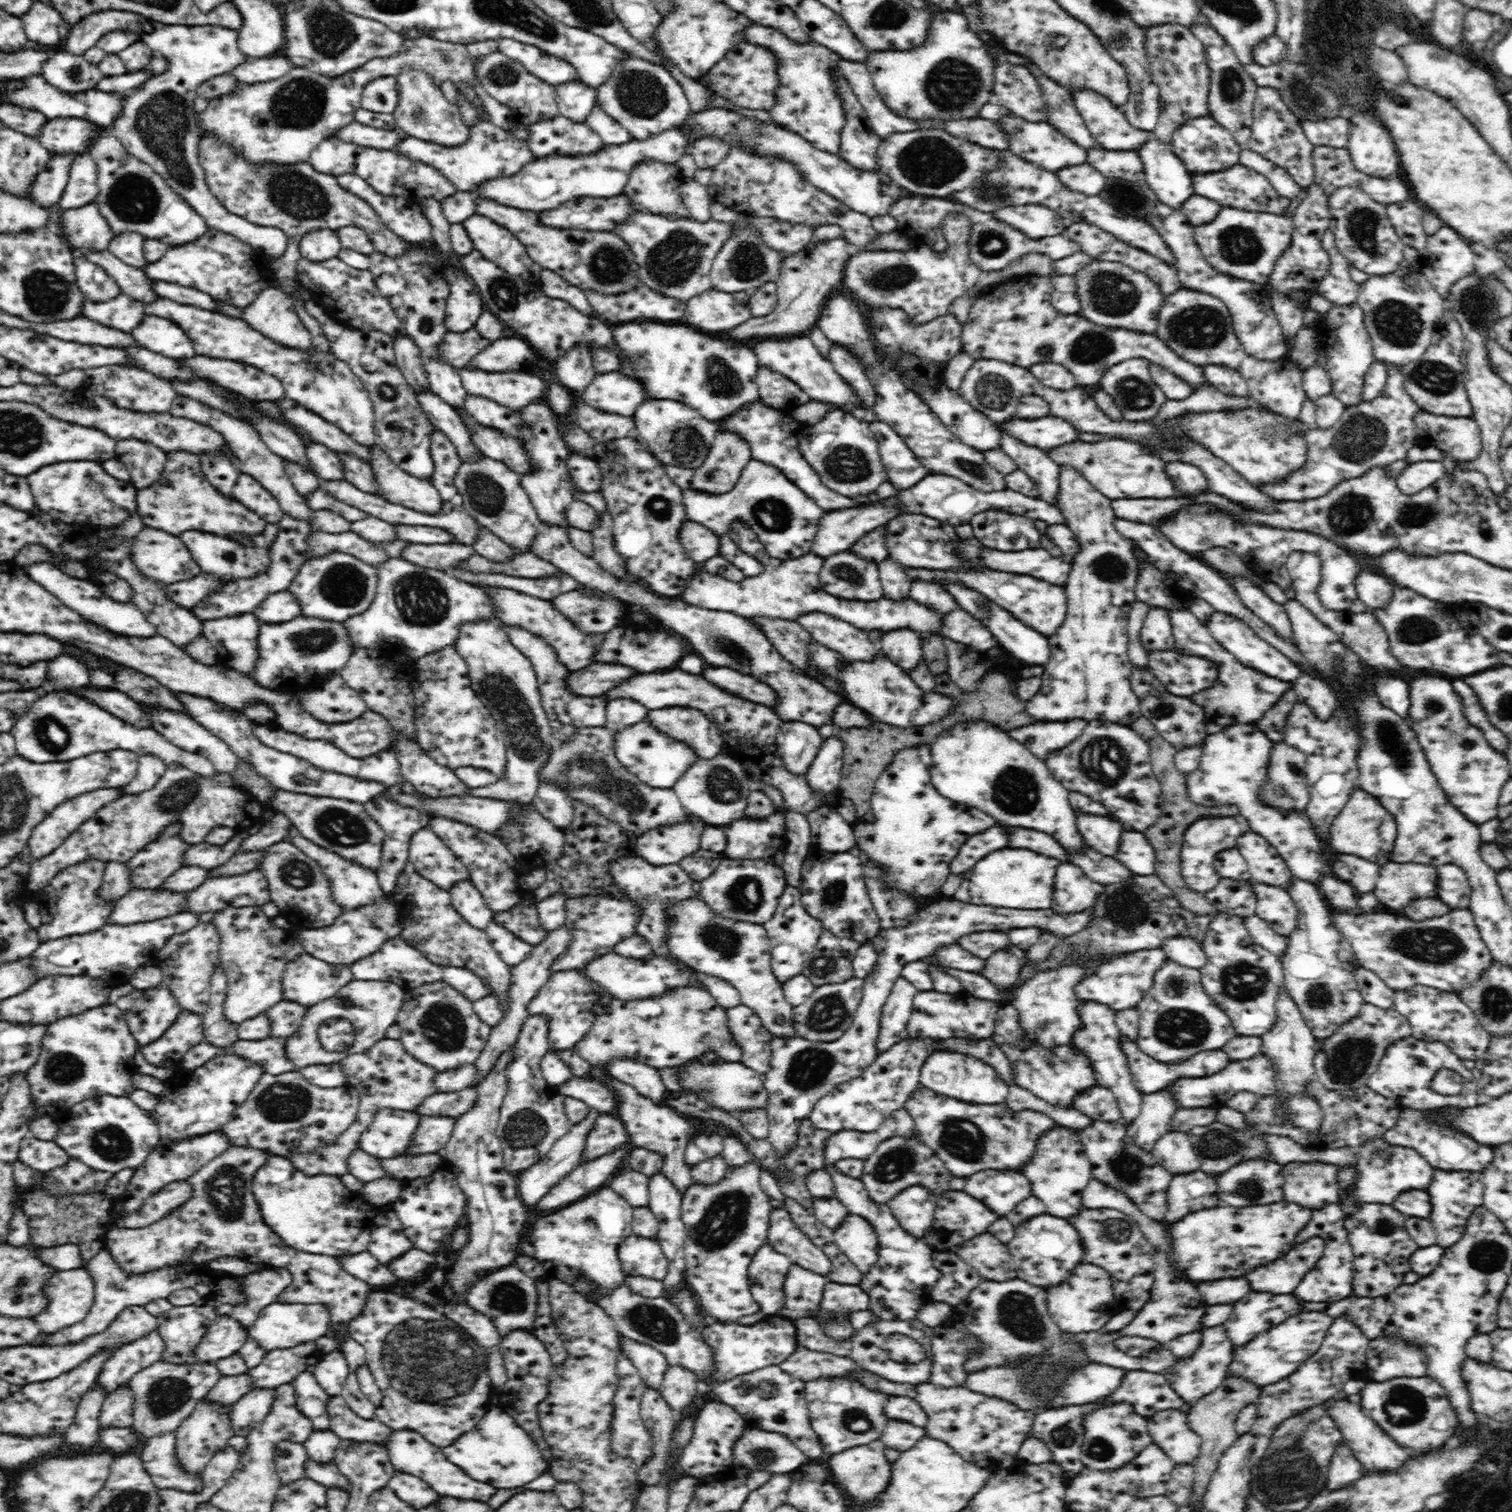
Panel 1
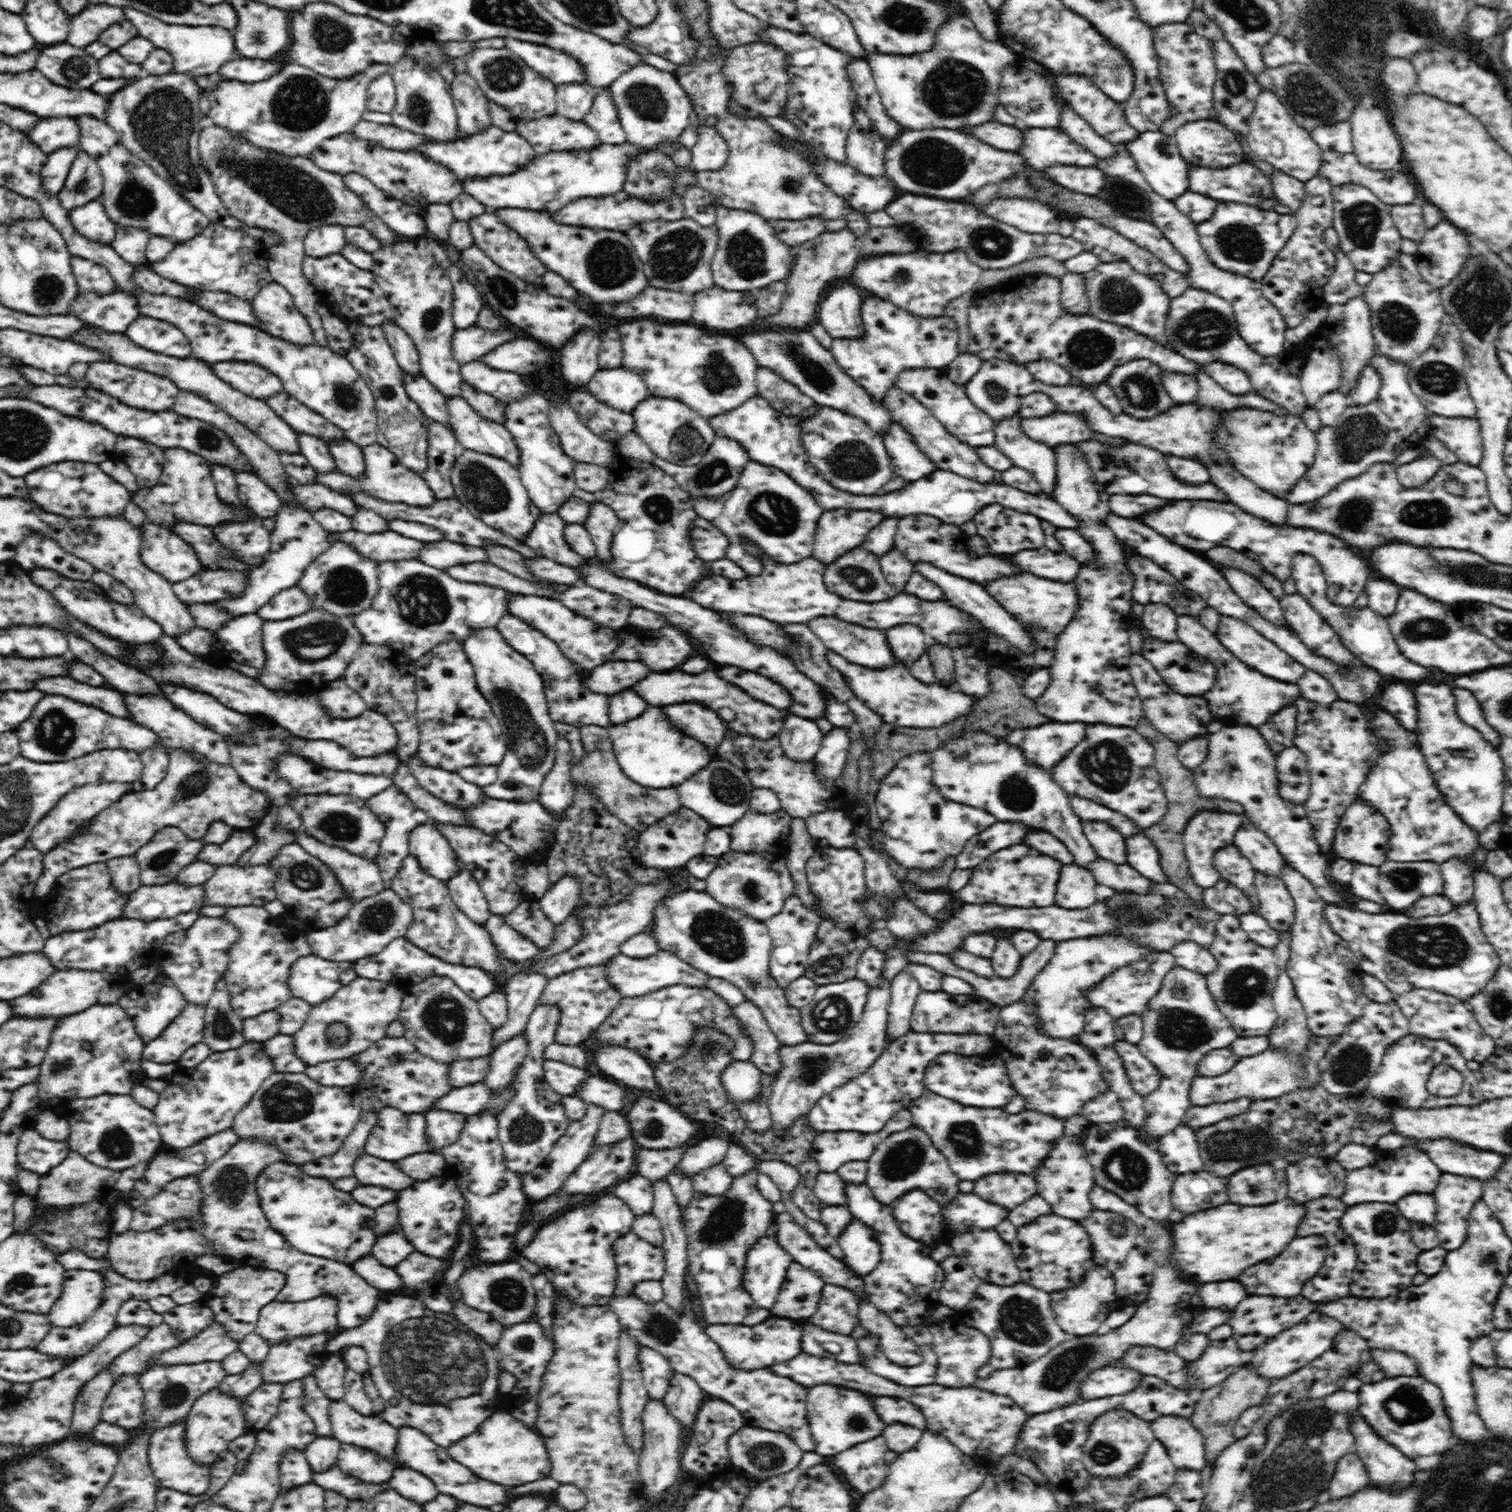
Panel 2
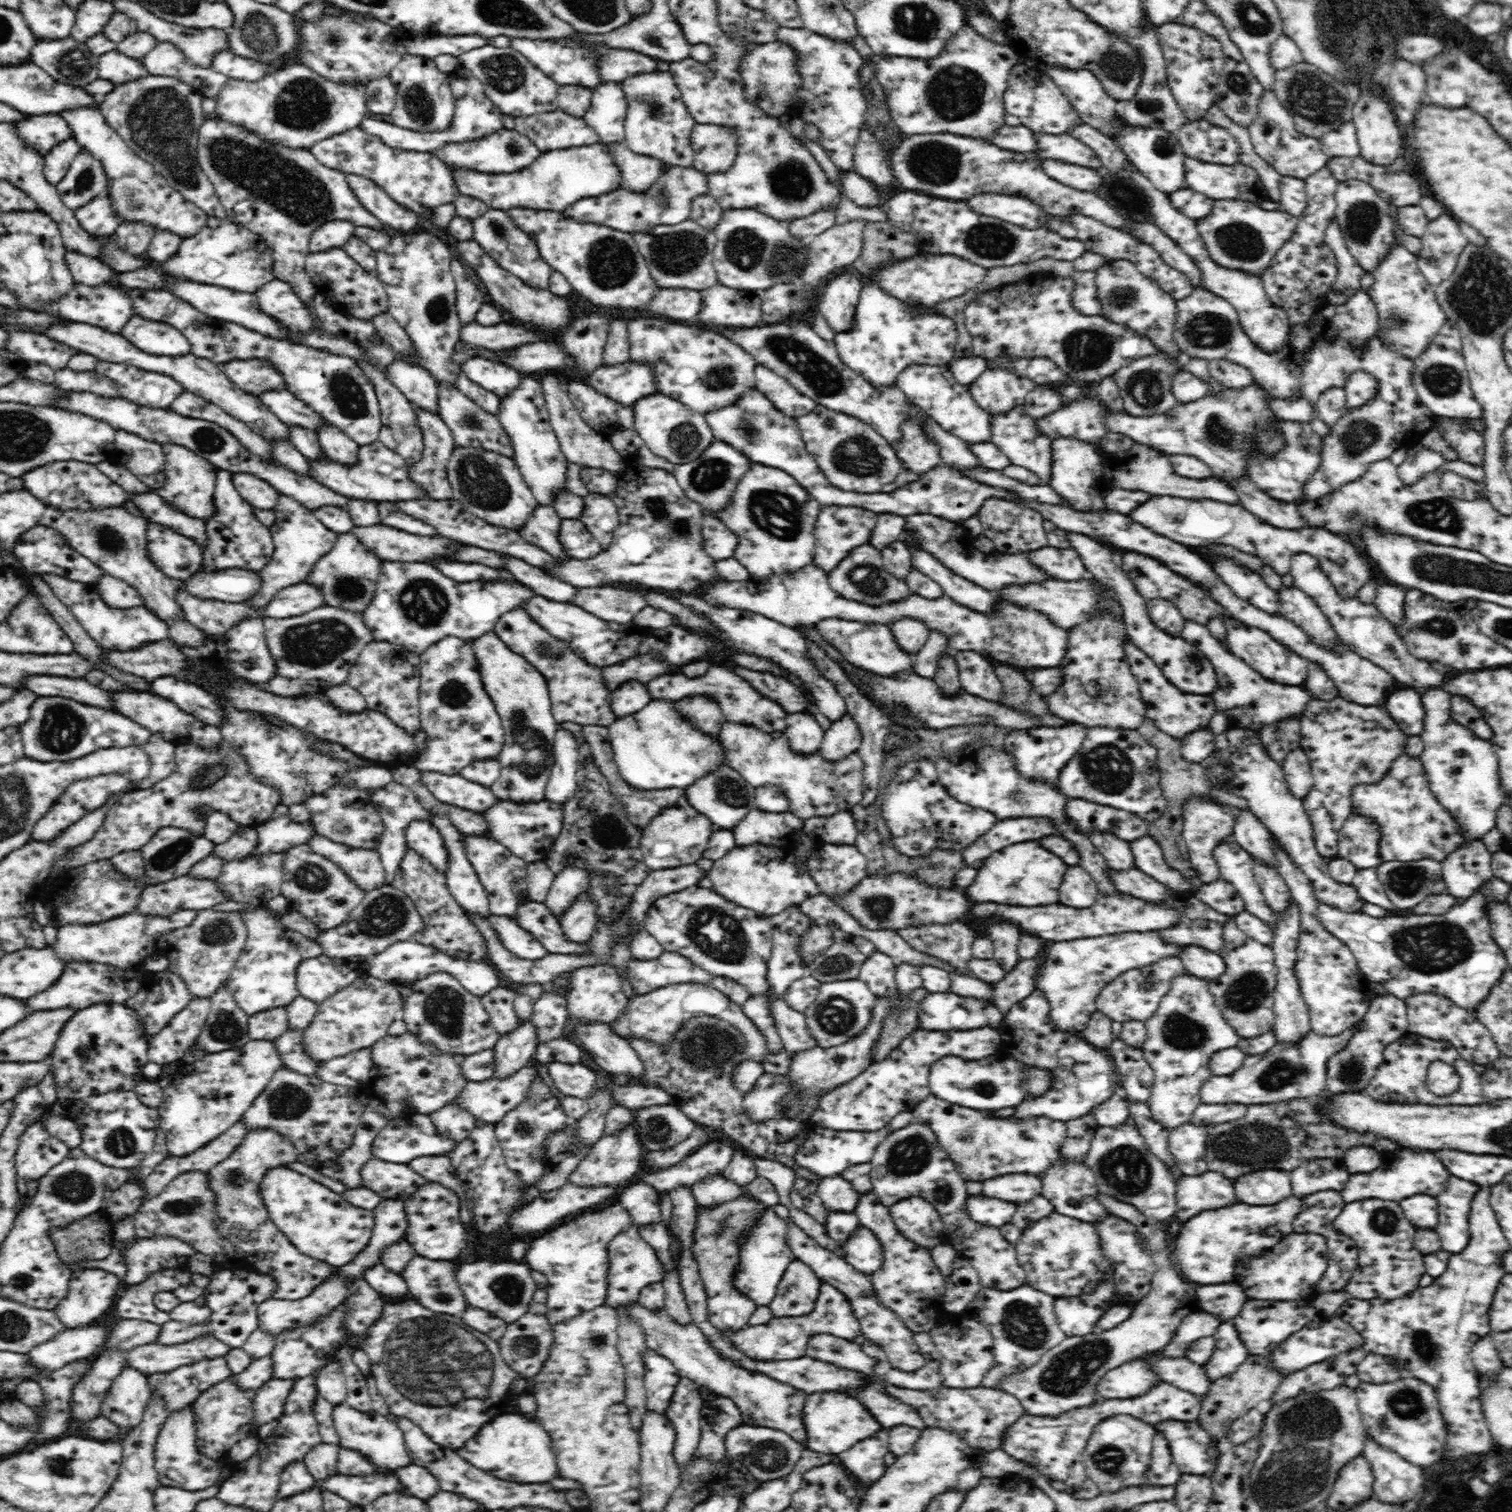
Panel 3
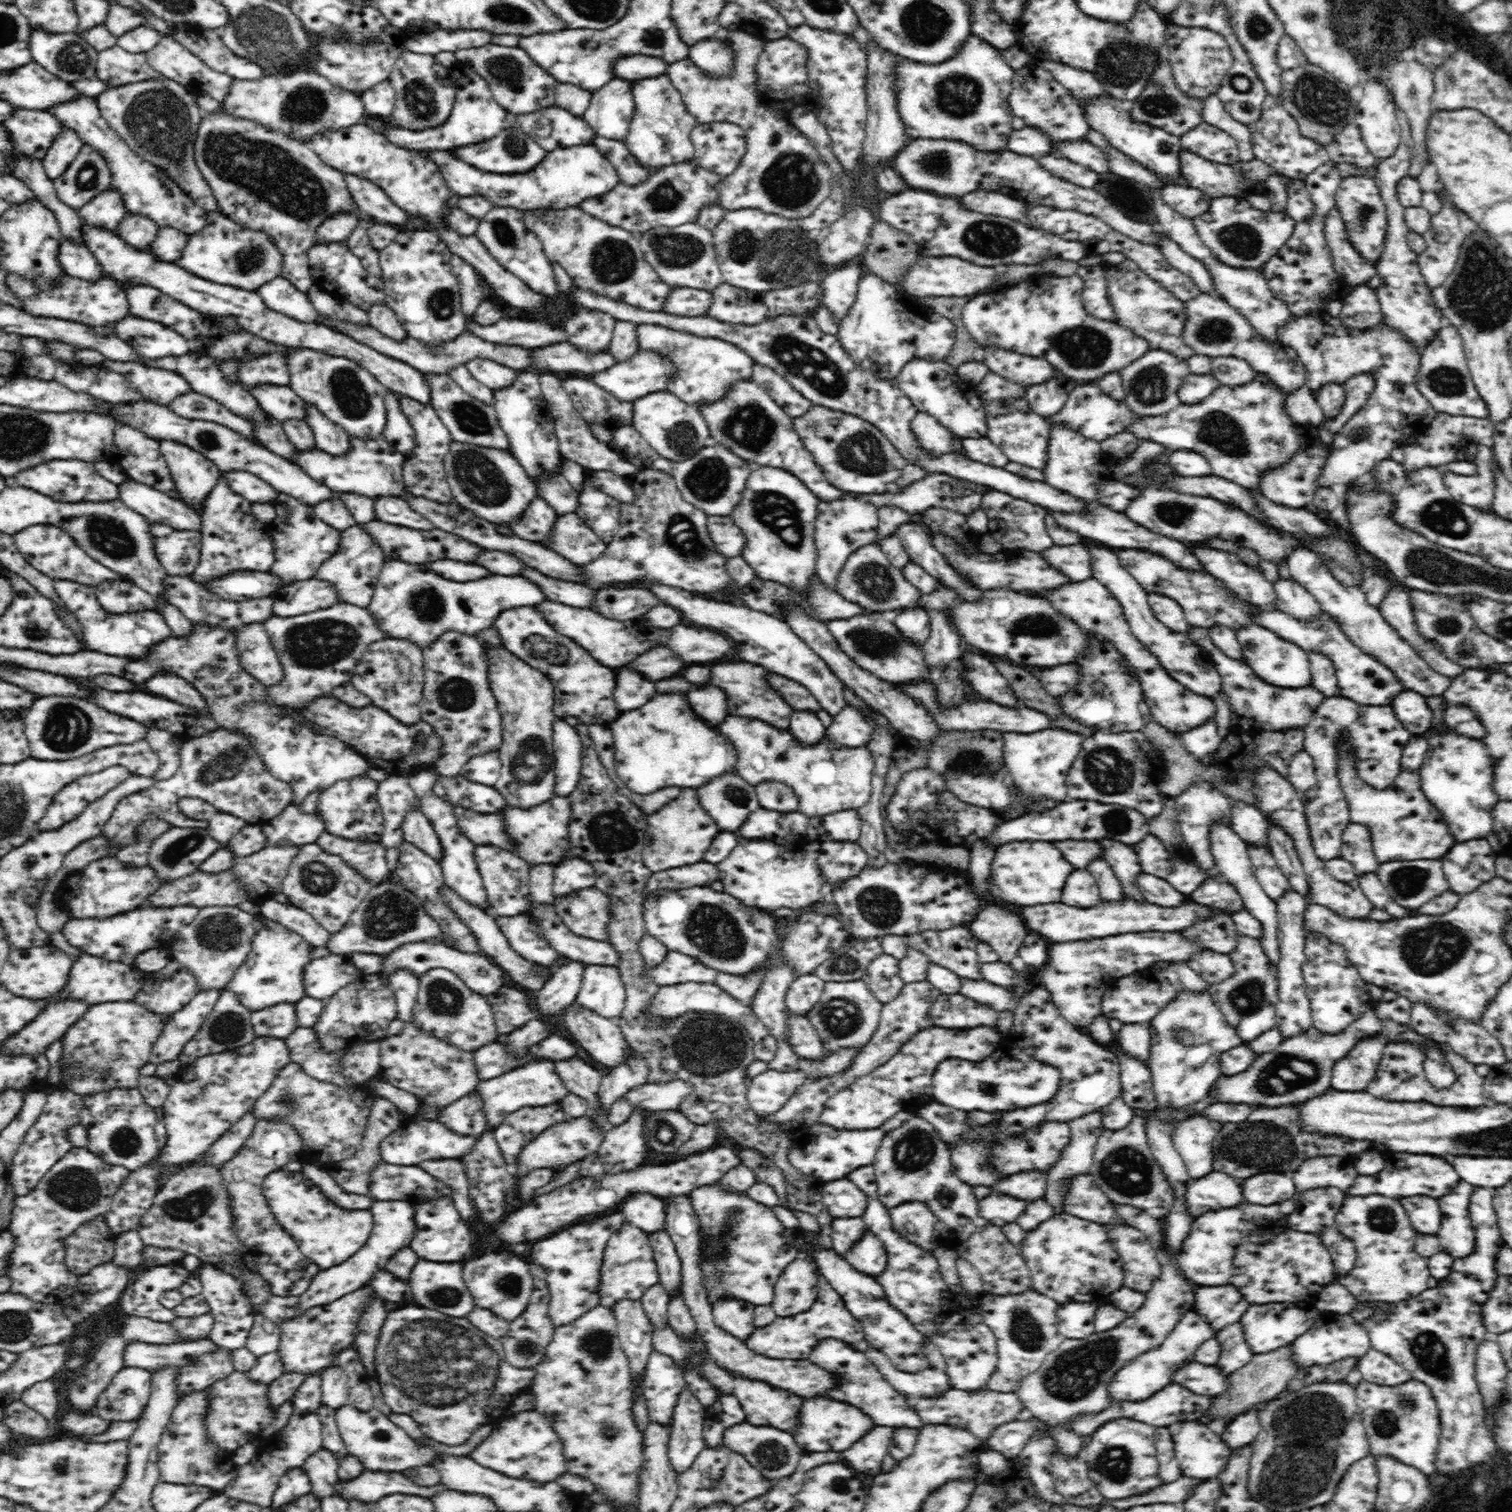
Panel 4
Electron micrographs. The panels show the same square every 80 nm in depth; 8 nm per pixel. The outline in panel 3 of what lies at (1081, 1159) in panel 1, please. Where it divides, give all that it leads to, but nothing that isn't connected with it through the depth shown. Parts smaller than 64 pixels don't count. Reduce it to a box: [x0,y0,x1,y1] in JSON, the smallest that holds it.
[1040,1158,1110,1222]

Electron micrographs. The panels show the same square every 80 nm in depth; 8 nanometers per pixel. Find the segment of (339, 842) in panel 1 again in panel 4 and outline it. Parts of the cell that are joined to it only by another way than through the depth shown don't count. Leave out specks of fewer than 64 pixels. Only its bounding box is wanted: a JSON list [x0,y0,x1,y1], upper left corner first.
[317,774,383,842]

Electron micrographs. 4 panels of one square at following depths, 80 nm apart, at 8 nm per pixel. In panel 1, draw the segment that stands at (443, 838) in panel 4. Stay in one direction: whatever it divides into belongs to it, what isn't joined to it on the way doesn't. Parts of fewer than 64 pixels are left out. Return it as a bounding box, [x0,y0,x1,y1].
[449,880,496,931]

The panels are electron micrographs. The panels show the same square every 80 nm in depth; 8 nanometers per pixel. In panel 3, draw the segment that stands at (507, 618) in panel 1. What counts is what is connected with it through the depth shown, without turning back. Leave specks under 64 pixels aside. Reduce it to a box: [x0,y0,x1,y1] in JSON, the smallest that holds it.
[518,595,648,668]

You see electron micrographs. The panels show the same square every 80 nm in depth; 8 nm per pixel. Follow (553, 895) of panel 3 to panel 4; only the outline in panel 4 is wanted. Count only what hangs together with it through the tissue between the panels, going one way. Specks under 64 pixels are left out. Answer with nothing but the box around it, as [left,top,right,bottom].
[553,858,596,896]

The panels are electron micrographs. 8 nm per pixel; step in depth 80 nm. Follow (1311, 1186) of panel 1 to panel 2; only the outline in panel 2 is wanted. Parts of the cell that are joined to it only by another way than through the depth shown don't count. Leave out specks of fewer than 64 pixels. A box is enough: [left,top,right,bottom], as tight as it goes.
[1285,1157,1347,1204]

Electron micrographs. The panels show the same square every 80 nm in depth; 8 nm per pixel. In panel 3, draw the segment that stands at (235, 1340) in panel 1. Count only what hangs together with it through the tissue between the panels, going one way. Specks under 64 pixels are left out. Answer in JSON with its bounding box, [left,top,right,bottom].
[126,1332,230,1375]

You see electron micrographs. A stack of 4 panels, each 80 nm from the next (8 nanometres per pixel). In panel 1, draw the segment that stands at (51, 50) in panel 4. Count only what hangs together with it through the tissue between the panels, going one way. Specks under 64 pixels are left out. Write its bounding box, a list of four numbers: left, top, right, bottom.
[42,49,105,92]

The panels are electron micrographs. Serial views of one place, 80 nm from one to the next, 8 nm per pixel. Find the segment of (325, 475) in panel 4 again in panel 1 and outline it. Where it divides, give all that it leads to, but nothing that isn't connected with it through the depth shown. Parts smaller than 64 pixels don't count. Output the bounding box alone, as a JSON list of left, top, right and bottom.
[370,444,445,516]

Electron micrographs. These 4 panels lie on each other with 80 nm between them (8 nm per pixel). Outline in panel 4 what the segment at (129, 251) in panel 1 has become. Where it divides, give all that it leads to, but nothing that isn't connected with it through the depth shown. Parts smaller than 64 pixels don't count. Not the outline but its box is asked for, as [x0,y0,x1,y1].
[116,214,160,250]

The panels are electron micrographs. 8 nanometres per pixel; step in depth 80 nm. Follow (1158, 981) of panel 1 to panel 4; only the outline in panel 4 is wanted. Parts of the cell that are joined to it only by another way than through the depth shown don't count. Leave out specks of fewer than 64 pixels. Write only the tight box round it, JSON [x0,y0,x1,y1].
[1147,989,1243,1110]

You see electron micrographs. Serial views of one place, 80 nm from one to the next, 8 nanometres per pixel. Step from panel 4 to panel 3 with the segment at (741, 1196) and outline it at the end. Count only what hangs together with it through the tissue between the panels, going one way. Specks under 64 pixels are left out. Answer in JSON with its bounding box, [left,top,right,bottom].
[691,1175,796,1307]

